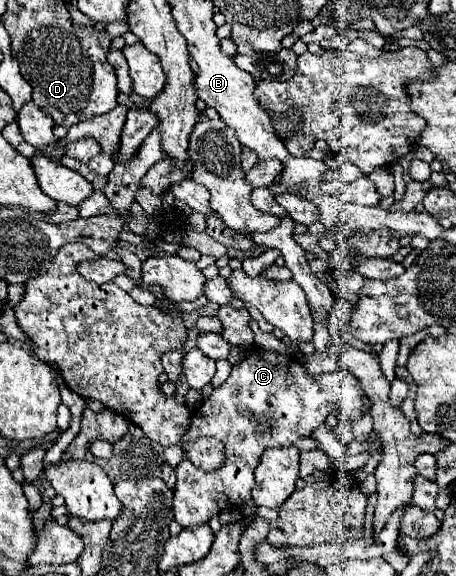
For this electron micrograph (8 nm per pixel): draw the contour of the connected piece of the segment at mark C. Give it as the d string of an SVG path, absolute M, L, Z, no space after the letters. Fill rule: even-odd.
M255 347L251 357L235 365L229 379L221 387L215 387L191 415L191 427L181 443L193 443L197 437L215 437L225 445L227 457L221 469L207 473L197 469L189 463L189 457L183 455L183 461L175 467L175 521L183 529L197 527L199 523L209 523L213 515L219 515L231 505L245 505L251 501L253 471L263 449L289 447L295 441L309 437L329 413L353 421L367 409L367 395L357 387L357 379L351 371L337 369L313 377L293 357Z

